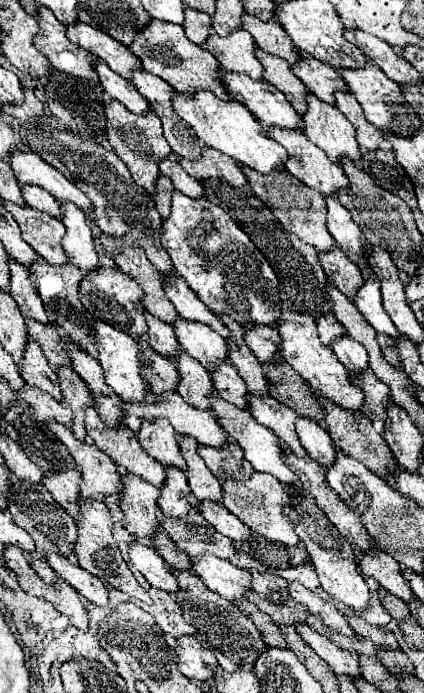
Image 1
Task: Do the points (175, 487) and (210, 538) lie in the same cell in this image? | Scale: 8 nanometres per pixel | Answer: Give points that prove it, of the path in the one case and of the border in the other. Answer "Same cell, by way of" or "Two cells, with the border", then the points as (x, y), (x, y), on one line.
Two cells, with the border (160, 511), (166, 517), (182, 518), (186, 517), (186, 515), (190, 513), (190, 511), (194, 507)

